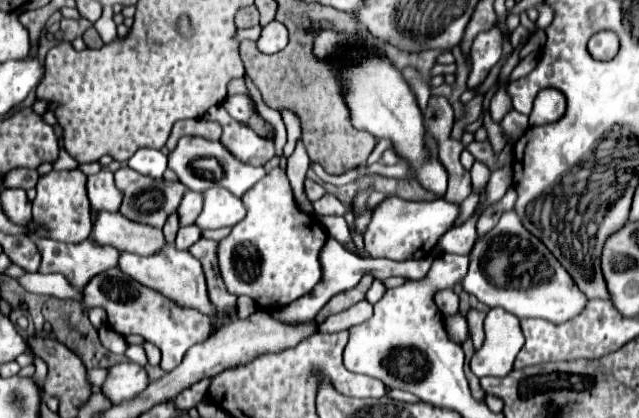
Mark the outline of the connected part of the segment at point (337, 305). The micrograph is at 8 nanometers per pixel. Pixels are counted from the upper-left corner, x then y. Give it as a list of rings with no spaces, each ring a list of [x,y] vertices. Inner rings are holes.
[[[366,274],[366,276],[360,280],[360,284],[356,284],[354,288],[350,288],[350,290],[346,290],[346,292],[340,292],[340,294],[332,296],[332,298],[330,298],[330,302],[326,304],[326,308],[322,308],[322,310],[318,312],[316,322],[320,324],[320,322],[324,322],[328,316],[338,314],[338,312],[342,312],[342,310],[346,310],[346,308],[354,306],[356,302],[364,300],[366,290],[370,288],[370,284],[372,284],[372,282],[374,282],[374,276]]]

